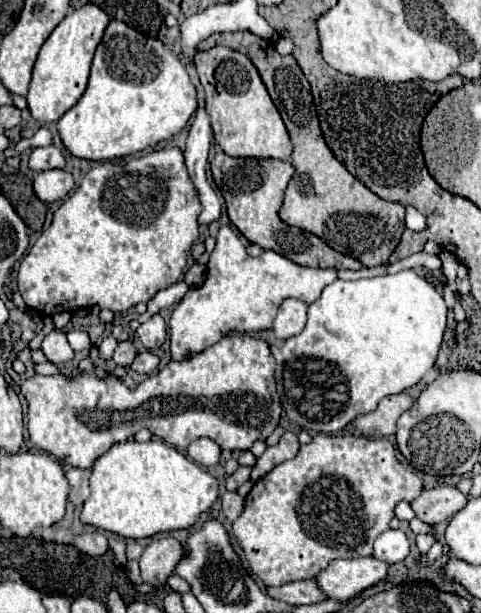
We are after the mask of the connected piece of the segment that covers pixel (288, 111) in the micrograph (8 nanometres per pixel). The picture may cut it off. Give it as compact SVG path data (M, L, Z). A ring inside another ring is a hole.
M250 32L214 34L208 40L204 40L200 48L208 50L212 46L234 48L252 60L276 108L280 110L290 140L294 144L292 166L296 168L296 172L286 188L286 198L280 208L280 218L290 226L298 226L306 232L320 236L328 246L360 260L366 268L386 264L406 228L404 206L398 202L388 202L378 198L334 158L334 154L324 142L318 124L316 108L310 94L310 84L302 74L300 66L296 64L296 60L292 56L280 56L274 48L270 48L270 40L258 38Z

